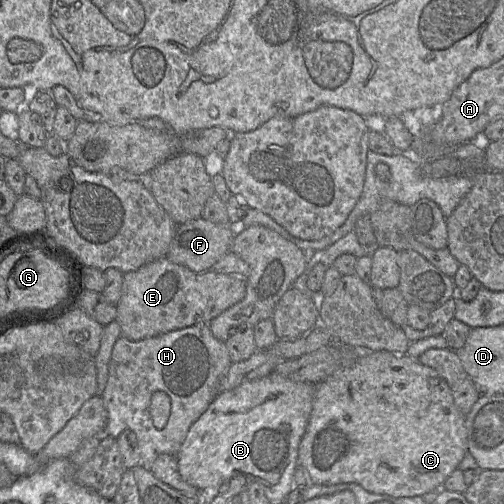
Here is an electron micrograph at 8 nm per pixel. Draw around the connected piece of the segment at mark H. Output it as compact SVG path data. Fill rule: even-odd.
M196 324L140 341L133 341L121 335L112 349L108 380L101 396L107 412L104 435L116 439L125 430L134 432L139 447L140 466L150 471L152 463L159 455L177 454L192 424L219 394L219 384L231 364L225 343L212 335L208 324ZM155 392L165 393L170 401L170 416L162 430L154 427L149 412L150 399Z

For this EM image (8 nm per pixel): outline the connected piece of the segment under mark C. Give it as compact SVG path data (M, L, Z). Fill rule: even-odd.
M388 351L363 352L352 367L338 371L325 381L315 384L312 411L298 449L298 466L304 467L308 471L310 481L314 484L356 483L369 492L387 494L395 498L423 496L433 490L442 489L446 479L454 470L458 469L459 463L468 452L465 416L456 407L452 391L446 380L433 368L421 364L418 359L408 355Z

